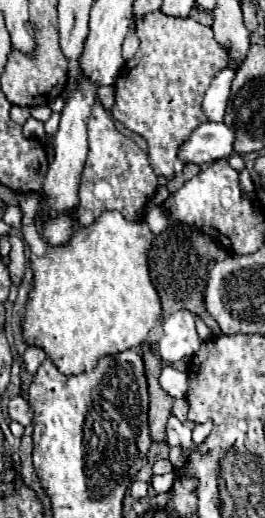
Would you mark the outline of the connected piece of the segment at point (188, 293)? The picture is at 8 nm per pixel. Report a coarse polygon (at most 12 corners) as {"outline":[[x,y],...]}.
{"outline":[[172,222],[150,248],[164,316],[188,308],[220,332],[204,308],[208,264],[226,250]]}

